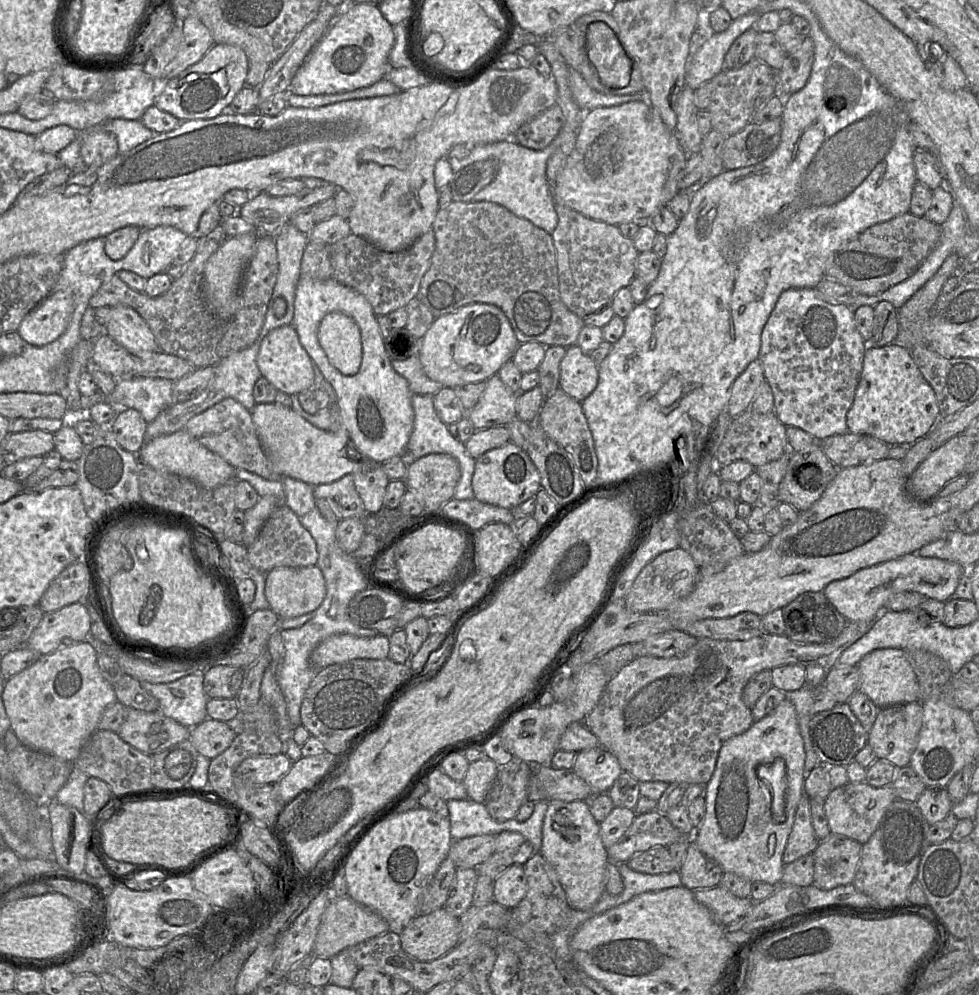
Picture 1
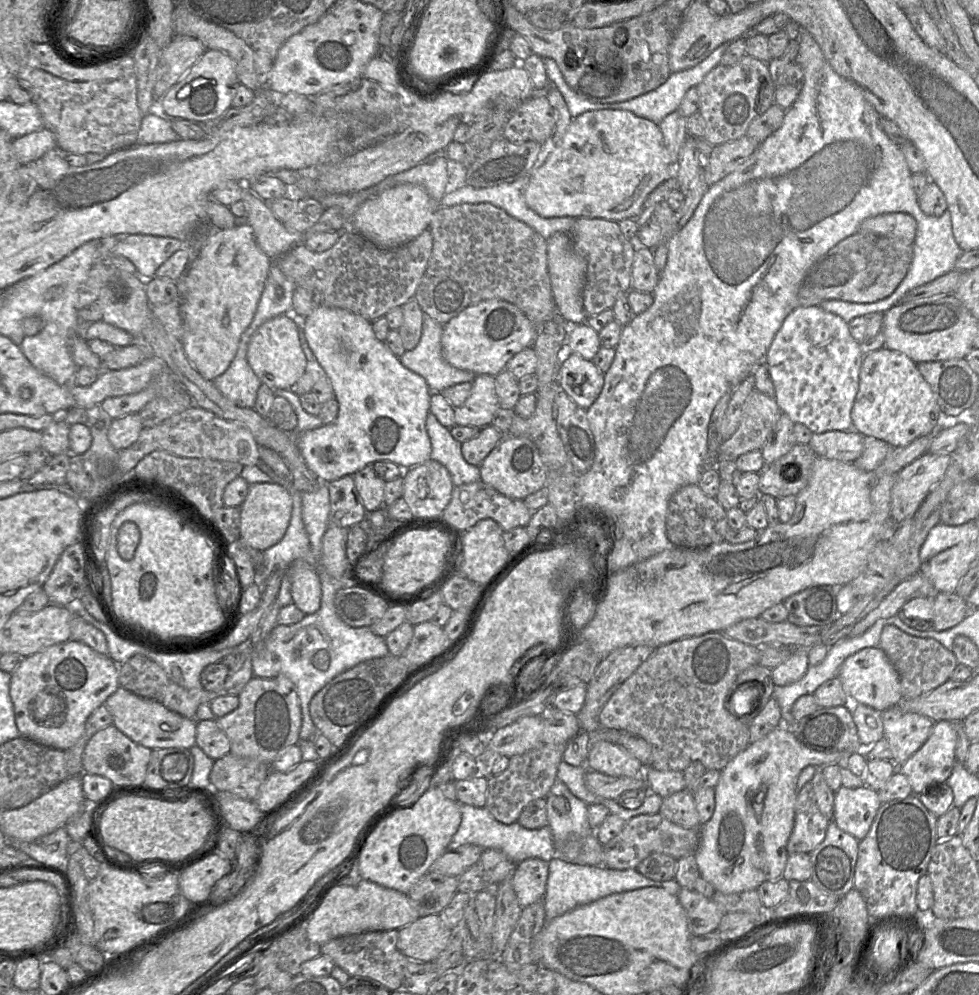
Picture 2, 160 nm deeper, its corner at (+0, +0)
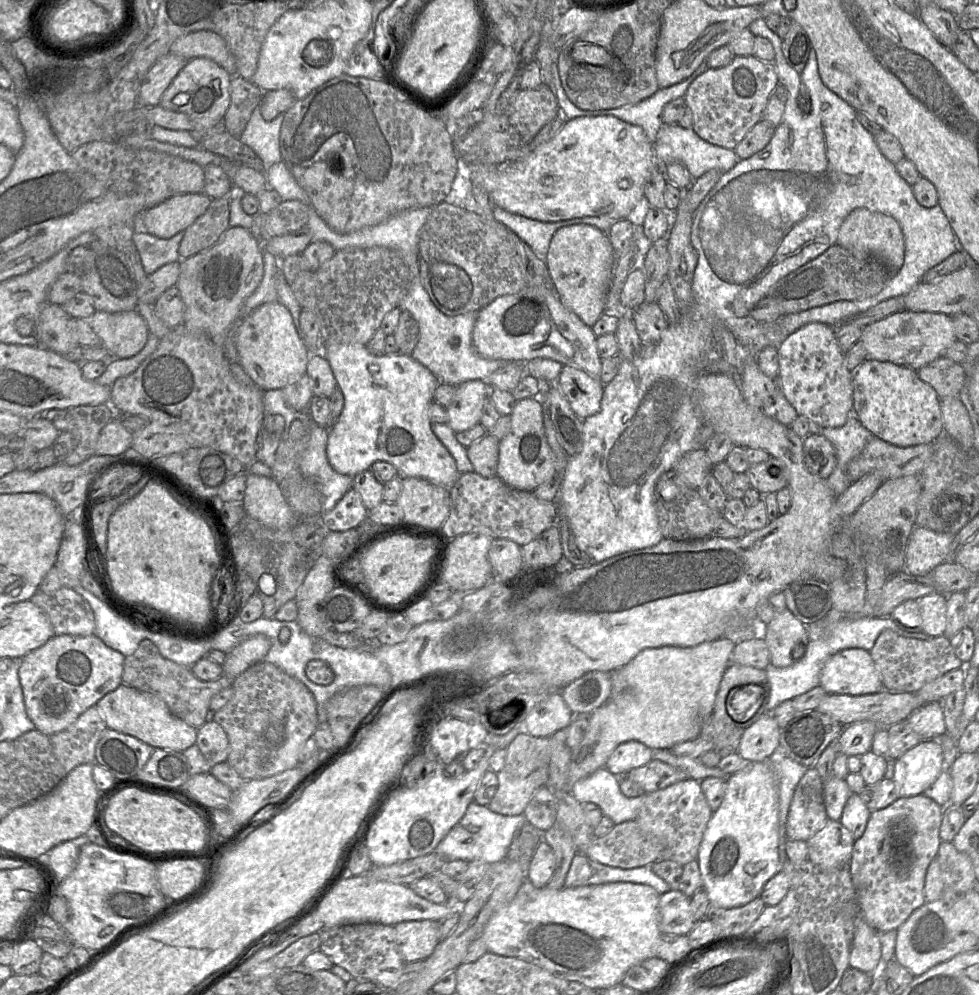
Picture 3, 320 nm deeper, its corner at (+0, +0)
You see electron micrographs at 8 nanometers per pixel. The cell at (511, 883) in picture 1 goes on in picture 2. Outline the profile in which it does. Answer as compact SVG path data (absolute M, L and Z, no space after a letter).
M529 858L517 864L512 874L512 885L521 907L542 900L549 873L549 863L540 858Z

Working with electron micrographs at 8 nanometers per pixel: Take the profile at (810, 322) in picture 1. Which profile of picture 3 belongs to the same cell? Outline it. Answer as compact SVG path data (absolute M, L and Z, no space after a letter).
M810 323L791 333L778 349L779 371L777 385L798 415L808 418L815 427L843 426L853 409L853 372L844 364L844 353L836 339L836 327L824 323Z

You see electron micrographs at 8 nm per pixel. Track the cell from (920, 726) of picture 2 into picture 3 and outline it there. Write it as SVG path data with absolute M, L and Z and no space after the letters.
M940 702L924 704L908 718L910 728L923 740L939 738L946 733L943 709Z

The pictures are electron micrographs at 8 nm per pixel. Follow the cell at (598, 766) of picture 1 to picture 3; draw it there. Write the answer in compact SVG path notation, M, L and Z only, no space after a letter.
M638 741L620 744L609 756L605 768L623 777L629 771L645 766L653 759L653 750Z

